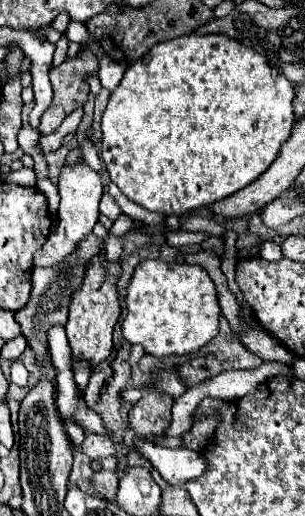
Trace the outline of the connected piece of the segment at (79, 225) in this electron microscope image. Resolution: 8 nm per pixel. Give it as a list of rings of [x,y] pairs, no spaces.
[[[81,163],[77,167],[63,167],[59,175],[59,193],[61,193],[61,203],[57,213],[57,219],[59,219],[57,231],[55,235],[47,237],[47,243],[33,257],[33,263],[41,267],[53,267],[61,263],[61,259],[67,259],[69,255],[73,255],[73,251],[77,251],[75,247],[81,243],[81,239],[85,239],[85,235],[93,233],[93,225],[97,223],[97,217],[99,217],[103,181],[87,163]]]

